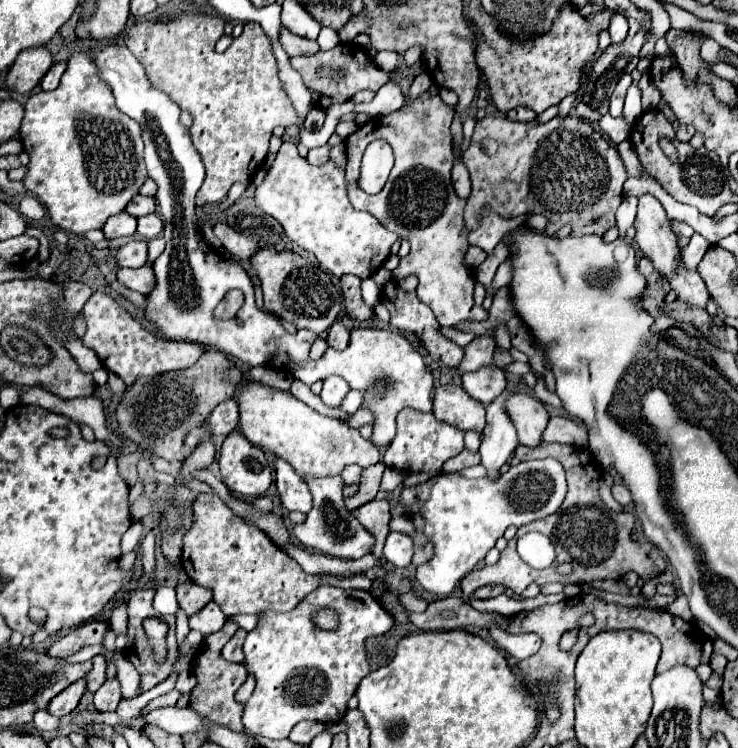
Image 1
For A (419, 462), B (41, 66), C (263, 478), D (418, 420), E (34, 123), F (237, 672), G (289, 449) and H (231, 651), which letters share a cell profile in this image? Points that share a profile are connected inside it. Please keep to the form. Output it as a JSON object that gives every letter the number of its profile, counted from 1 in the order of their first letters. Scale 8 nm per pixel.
{"A":1,"B":2,"C":3,"D":1,"E":4,"F":5,"G":6,"H":7}

